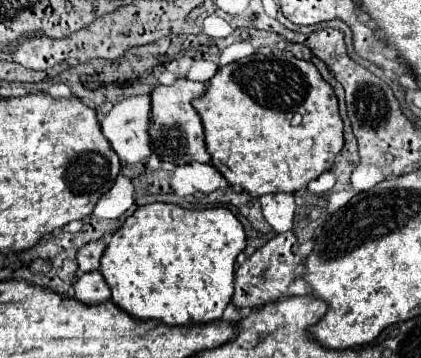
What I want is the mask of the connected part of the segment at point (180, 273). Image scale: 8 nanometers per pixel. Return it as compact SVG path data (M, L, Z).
M147 204L113 234L101 256L101 274L111 288L111 300L137 320L159 320L169 326L207 324L219 320L233 296L235 260L245 248L245 230L227 208L185 210L177 204Z

